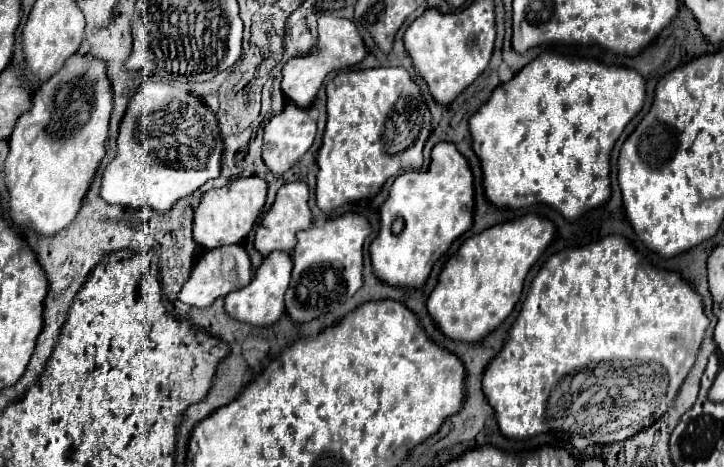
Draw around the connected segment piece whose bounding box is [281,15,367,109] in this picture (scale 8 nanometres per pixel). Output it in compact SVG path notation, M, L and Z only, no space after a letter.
M321 15L319 17L319 37L315 47L301 57L293 57L285 63L283 67L283 81L281 81L281 91L285 93L285 97L289 101L293 101L297 107L307 109L317 91L321 89L325 77L333 71L339 71L343 67L353 67L357 65L363 57L367 55L367 49L363 45L363 39L355 27L353 21L349 19L341 19L341 17L333 17L333 15Z

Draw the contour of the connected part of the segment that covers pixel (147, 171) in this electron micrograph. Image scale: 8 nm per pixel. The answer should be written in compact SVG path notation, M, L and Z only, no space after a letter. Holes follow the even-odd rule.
M143 81L121 121L117 155L103 173L101 197L113 205L149 207L159 213L169 211L177 199L187 197L205 181L219 177L223 141L217 131L213 111L199 97L161 81ZM137 127L145 127L145 141L141 135L135 135ZM207 133L213 135L213 139L207 137Z

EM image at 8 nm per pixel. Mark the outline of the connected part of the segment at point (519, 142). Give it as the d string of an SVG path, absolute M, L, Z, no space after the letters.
M541 53L525 65L509 83L499 85L487 103L469 119L473 151L481 161L483 187L495 207L527 207L545 203L563 213L565 219L579 219L585 211L603 205L611 197L609 155L625 125L641 111L645 101L645 79L625 67L603 65L595 59L571 59L555 53Z

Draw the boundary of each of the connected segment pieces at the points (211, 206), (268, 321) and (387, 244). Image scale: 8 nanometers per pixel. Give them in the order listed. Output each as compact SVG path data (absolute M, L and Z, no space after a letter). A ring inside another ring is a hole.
M241 177L229 181L225 187L205 191L199 199L199 205L195 207L193 239L207 249L239 243L241 239L247 237L255 219L259 217L265 205L265 197L267 197L267 183L261 177Z
M273 251L269 253L261 267L255 271L253 281L239 291L233 291L225 297L225 311L229 317L237 319L237 321L245 321L251 325L259 325L259 327L267 327L273 325L275 321L279 321L279 317L285 313L285 303L283 303L283 295L289 287L289 279L291 279L291 269L293 269L293 261L289 253L283 251Z
M439 143L431 149L427 171L409 171L399 175L387 201L381 205L381 229L371 241L371 265L375 277L387 285L421 287L433 263L447 253L451 243L473 225L473 173L467 159L453 143ZM401 217L405 227L399 235L391 233L391 223Z

